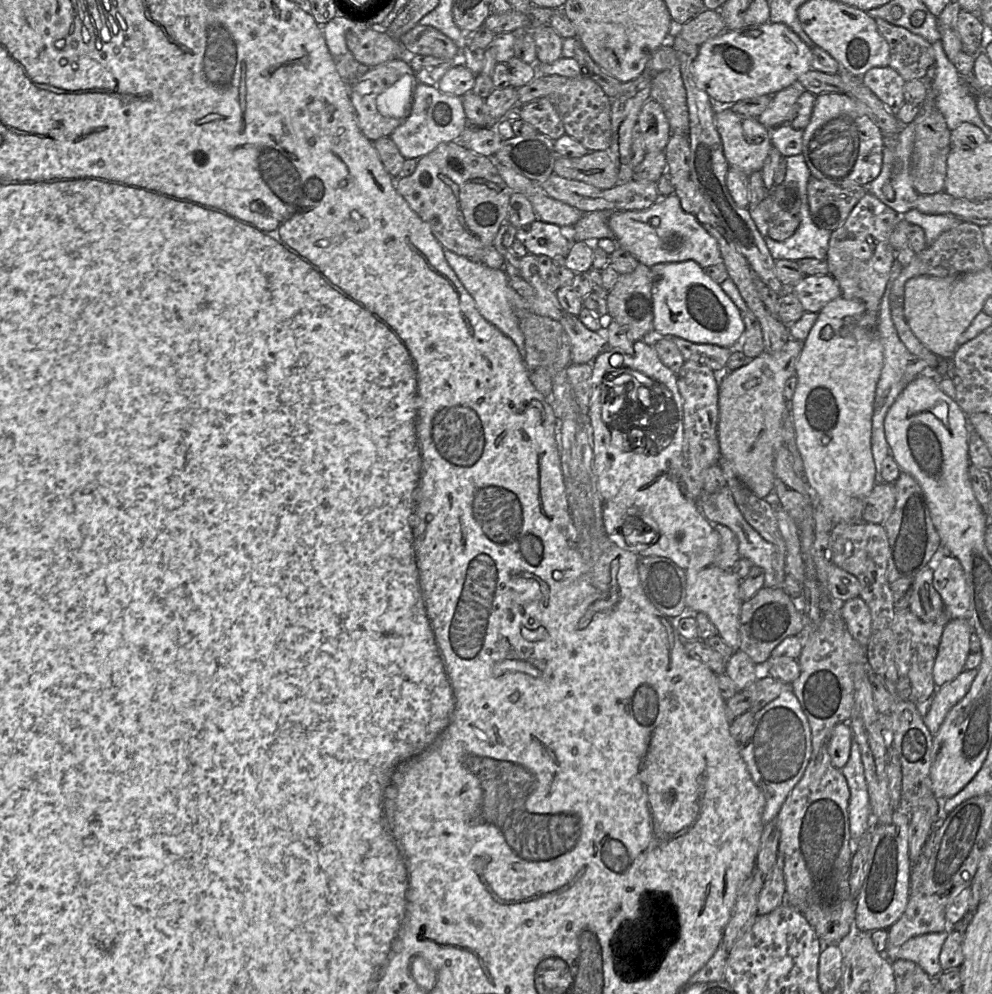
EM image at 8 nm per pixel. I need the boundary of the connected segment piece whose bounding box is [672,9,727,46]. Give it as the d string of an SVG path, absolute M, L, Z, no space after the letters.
M704 9L682 25L672 24L672 36L680 36L697 46L725 31L726 24L719 10Z

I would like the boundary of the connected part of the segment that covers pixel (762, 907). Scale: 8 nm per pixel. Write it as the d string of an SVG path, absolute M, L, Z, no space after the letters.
M778 852L776 862L765 877L759 895L758 914L768 914L783 904L785 904L784 859Z

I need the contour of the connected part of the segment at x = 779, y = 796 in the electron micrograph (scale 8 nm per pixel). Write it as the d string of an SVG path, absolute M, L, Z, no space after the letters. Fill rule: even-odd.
M791 687L785 688L776 699L755 713L753 724L750 729L740 737L738 747L739 753L747 766L753 782L764 795L765 808L762 821L765 825L778 815L786 798L803 777L812 755L811 728Z

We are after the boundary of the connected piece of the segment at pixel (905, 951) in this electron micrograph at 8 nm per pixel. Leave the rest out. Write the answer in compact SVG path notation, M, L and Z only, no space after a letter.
M965 915L953 926L942 932L926 933L914 936L901 946L886 950L889 961L898 959L910 960L920 966L930 977L937 978L942 972L940 952L950 931L965 931L973 915Z

